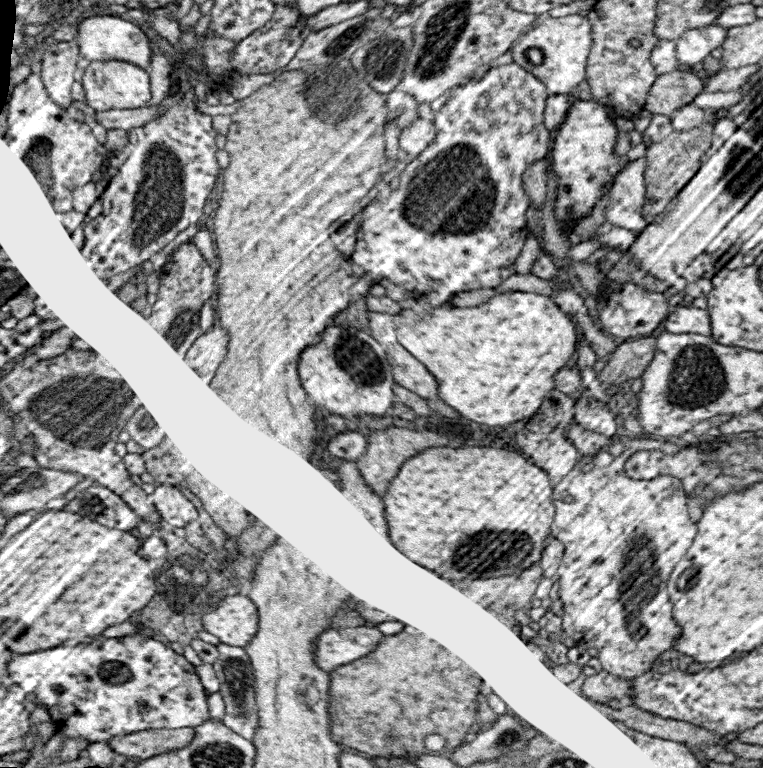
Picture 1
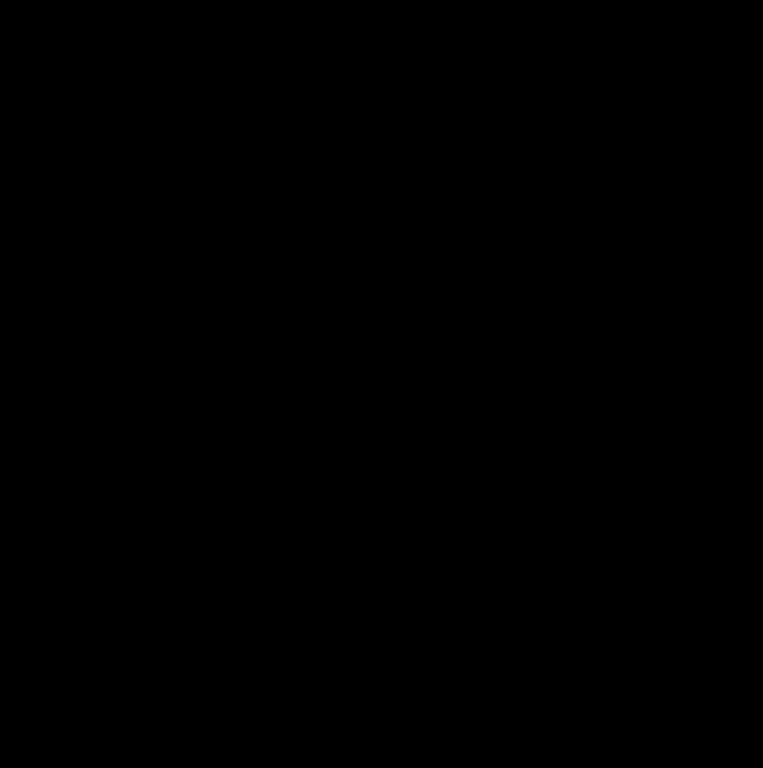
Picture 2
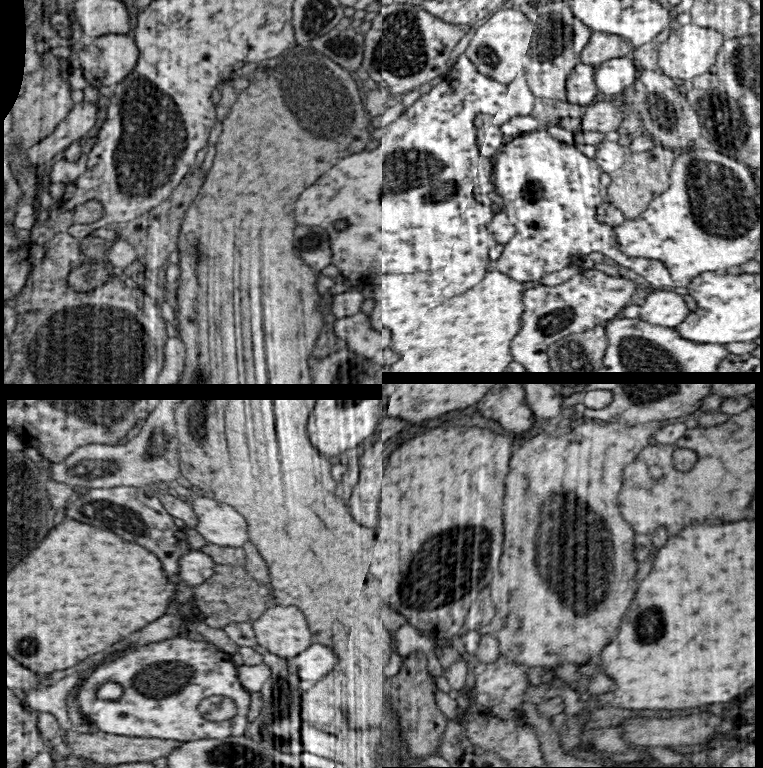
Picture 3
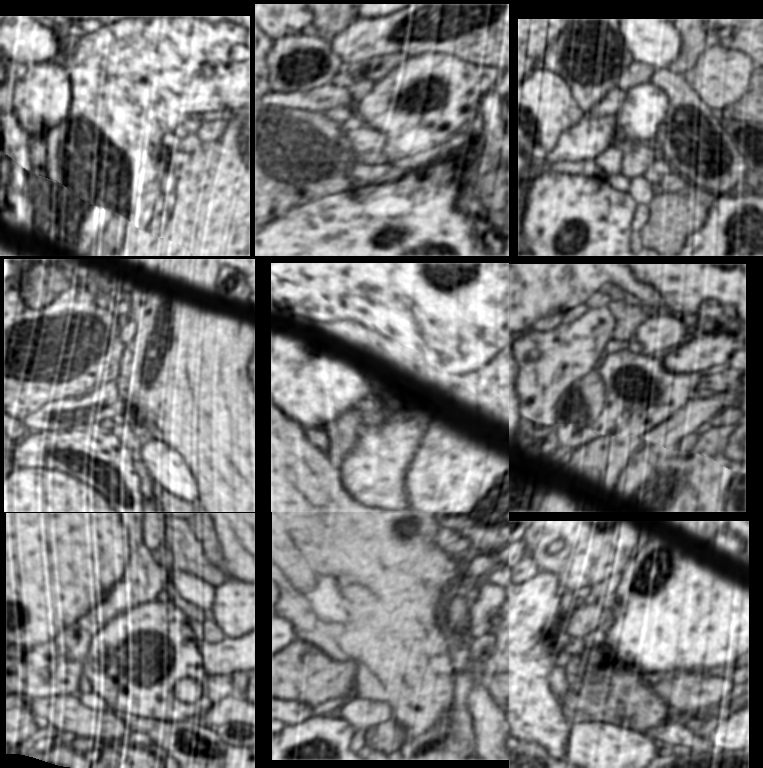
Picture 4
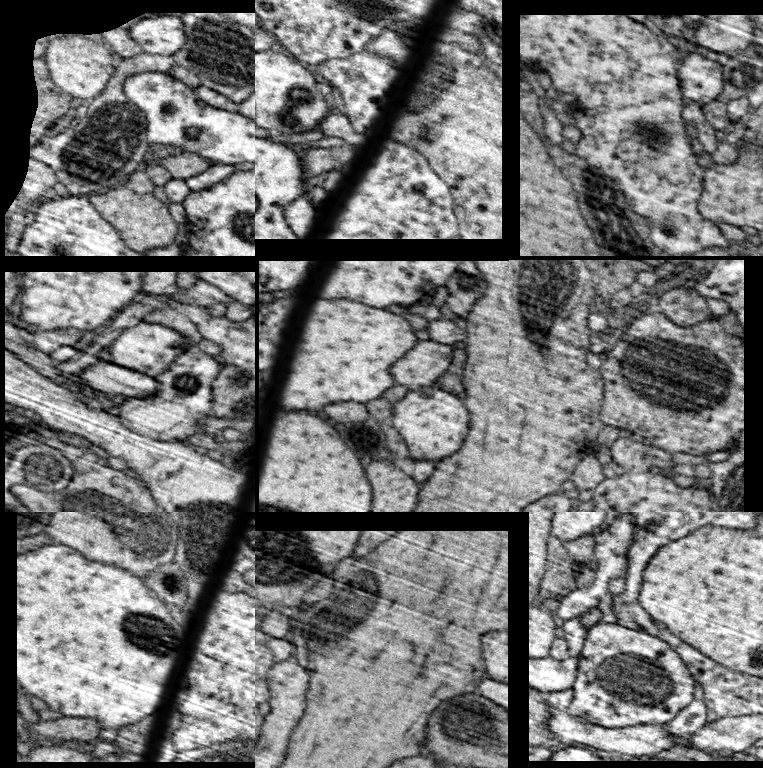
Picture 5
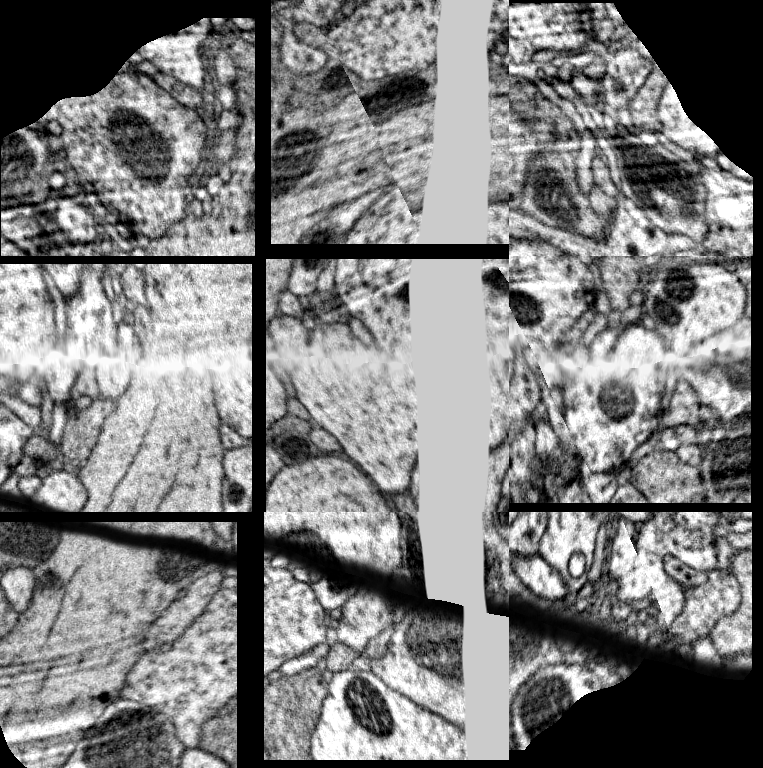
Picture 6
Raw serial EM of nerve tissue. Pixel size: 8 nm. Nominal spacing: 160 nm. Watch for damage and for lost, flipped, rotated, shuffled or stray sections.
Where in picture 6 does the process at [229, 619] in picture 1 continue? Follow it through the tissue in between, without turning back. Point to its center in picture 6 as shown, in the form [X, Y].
[58, 500]

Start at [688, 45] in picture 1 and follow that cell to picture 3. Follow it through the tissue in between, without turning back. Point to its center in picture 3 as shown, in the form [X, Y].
[617, 76]

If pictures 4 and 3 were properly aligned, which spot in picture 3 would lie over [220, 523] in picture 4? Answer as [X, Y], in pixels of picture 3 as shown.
[264, 569]

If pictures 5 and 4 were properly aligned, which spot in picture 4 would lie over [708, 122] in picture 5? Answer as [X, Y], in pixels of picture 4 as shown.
[34, 152]

